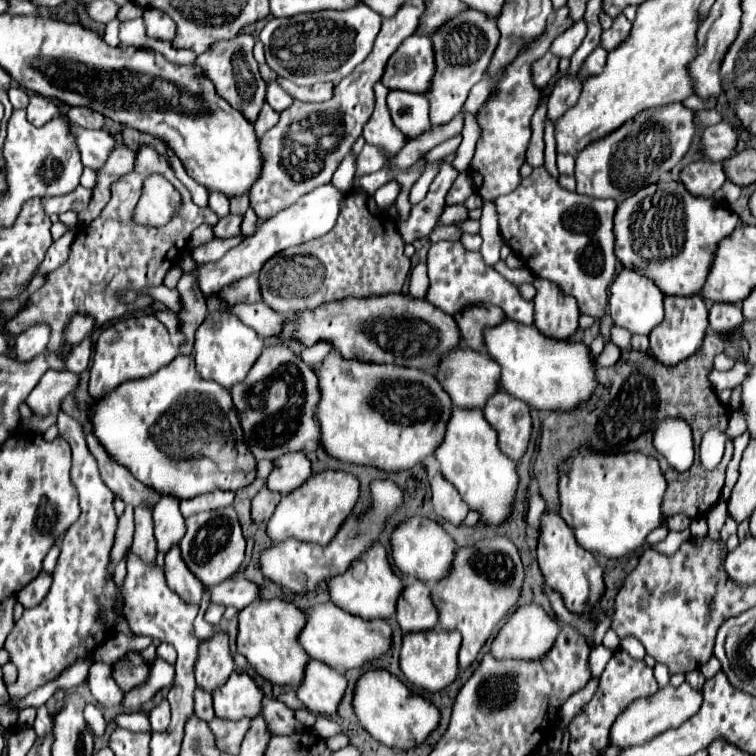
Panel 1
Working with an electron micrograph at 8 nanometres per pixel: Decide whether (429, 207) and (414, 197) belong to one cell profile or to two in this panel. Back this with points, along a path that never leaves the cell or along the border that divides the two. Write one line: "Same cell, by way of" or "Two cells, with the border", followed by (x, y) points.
Two cells, with the border (413, 206), (426, 198), (430, 184), (432, 184), (445, 162)

